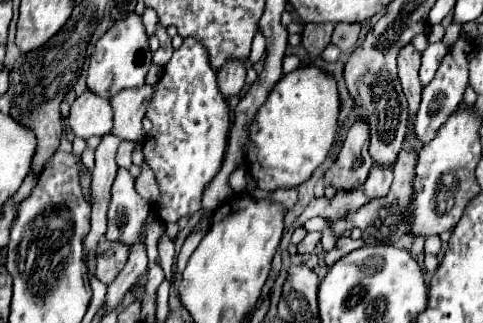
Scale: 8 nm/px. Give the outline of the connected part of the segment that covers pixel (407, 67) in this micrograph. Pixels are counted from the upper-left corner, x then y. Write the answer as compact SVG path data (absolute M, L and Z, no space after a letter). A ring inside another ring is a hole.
M411 43L405 45L405 49L401 49L401 53L397 57L397 69L399 69L403 93L409 101L409 125L413 125L413 117L419 109L419 99L421 99L419 65L421 65L421 53Z

